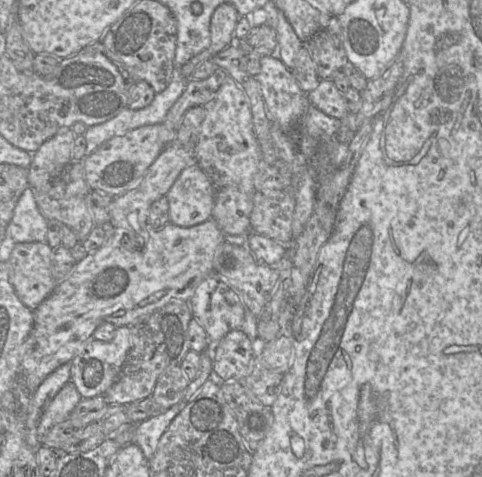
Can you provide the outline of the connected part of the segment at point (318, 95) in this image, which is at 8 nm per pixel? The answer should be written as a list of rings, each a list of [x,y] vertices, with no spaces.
[[[322,79],[318,87],[309,92],[310,103],[326,115],[343,119],[348,114],[347,103],[331,79]]]

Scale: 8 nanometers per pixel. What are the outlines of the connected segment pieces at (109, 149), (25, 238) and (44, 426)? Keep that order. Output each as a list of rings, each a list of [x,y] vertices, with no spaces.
[[[163,123],[147,125],[115,136],[85,156],[83,166],[90,189],[116,197],[135,188],[165,148],[160,139],[162,127]]]
[[[27,187],[15,206],[7,235],[16,243],[48,243],[47,227],[48,220],[39,210],[35,191],[32,187]]]
[[[69,381],[62,387],[50,402],[38,425],[37,434],[40,444],[53,426],[69,418],[81,398],[72,382]]]

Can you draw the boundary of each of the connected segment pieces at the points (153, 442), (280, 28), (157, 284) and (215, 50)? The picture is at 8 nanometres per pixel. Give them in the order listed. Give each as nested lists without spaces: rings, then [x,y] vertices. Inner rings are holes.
[[[181,401],[166,411],[160,411],[137,424],[133,442],[137,444],[145,458],[150,460],[158,446],[160,438],[187,402]]]
[[[269,2],[263,7],[269,11],[269,24],[276,29],[278,35],[278,49],[272,55],[279,58],[287,68],[293,69],[298,52],[304,46],[293,27],[283,14]]]
[[[212,218],[192,227],[179,227],[168,222],[164,227],[154,229],[147,223],[146,230],[137,232],[145,240],[142,250],[128,250],[122,245],[125,232],[129,231],[115,229],[101,248],[76,262],[70,274],[57,281],[54,291],[33,311],[33,329],[21,347],[20,361],[21,375],[30,392],[34,392],[59,366],[71,363],[81,354],[100,324],[110,322],[116,327],[132,326],[172,300],[189,301],[200,282],[214,272],[215,251],[225,241],[224,232]]]
[[[230,3],[221,4],[216,8],[210,23],[211,44],[182,67],[182,75],[185,78],[189,79],[198,66],[210,60],[234,42],[234,31],[239,18],[236,8]]]

